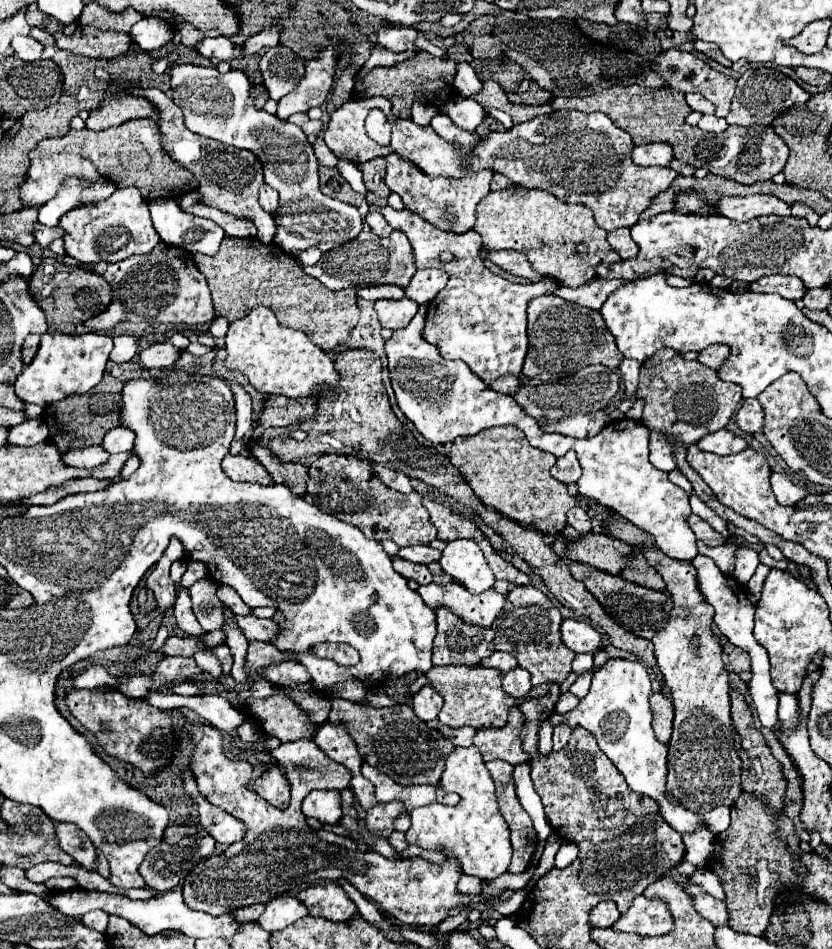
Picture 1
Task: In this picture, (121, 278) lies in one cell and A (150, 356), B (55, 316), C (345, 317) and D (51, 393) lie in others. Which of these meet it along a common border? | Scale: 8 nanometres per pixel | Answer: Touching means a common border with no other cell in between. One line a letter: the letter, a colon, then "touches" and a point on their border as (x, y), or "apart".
A: apart
B: touches (110, 301)
C: touches (206, 282)
D: touches (94, 331)

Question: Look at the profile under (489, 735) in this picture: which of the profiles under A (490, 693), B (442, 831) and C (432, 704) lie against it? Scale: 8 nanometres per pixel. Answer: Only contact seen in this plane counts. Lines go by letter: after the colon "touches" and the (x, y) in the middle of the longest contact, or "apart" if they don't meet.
A: touches (502, 725)
B: touches (480, 752)
C: apart

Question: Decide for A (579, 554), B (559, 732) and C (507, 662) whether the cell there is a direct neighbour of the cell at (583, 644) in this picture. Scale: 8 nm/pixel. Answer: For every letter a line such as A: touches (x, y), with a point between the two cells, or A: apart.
A: apart
B: apart
C: apart

